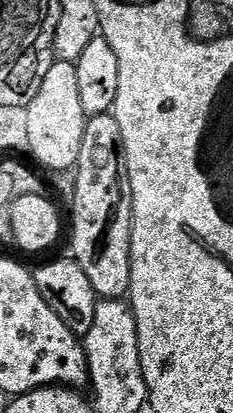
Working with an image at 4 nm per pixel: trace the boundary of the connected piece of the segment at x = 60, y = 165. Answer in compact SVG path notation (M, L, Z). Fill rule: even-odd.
M54 61L51 69L47 69L47 77L43 77L43 85L39 85L39 93L35 93L35 101L24 108L23 115L25 139L29 142L30 153L33 154L32 162L38 168L46 167L49 171L72 172L79 161L79 149L83 146L83 129L87 118L79 97L76 63Z

